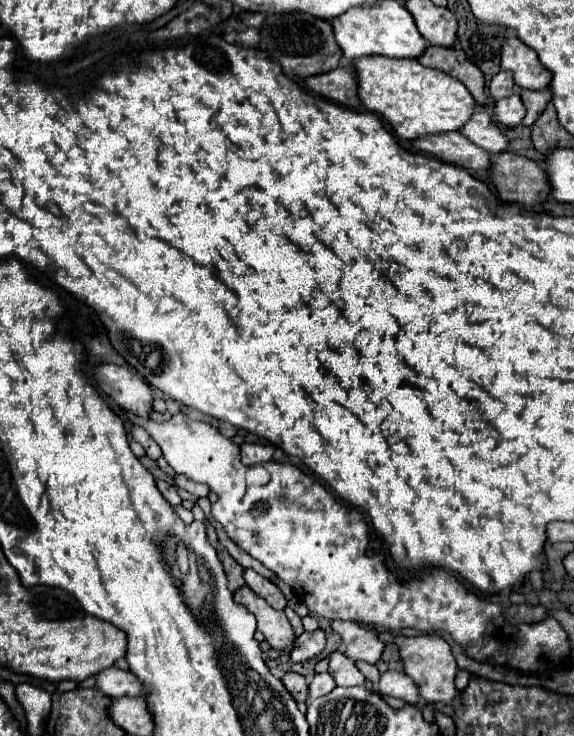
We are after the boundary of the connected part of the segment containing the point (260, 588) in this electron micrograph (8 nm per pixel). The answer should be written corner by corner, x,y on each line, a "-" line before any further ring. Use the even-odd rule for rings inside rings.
245,568
243,570
243,578
245,578
245,584
259,596
263,596
267,600
269,606
273,606
275,610
283,610
287,606
287,600
283,596
283,592
273,584
269,582
267,578
263,578
261,574
257,574
255,570
251,568

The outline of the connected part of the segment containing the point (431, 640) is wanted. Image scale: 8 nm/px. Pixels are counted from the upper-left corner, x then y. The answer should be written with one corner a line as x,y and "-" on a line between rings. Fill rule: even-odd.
389,632
379,636
383,642
395,642
401,648
401,658
405,662
405,672
407,676
413,678
413,682
419,688
419,694
425,702
429,704
447,704
451,706
455,698
459,696
459,690
455,688
455,674
457,674
457,662
453,658
451,646
437,634
433,636
417,636
417,638
407,638
407,636
393,636

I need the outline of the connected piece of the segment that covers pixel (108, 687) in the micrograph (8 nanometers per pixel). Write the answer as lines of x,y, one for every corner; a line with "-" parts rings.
105,668
103,672
95,674
95,688
109,698
121,698
121,696
143,696
143,686
131,672
119,670
119,668

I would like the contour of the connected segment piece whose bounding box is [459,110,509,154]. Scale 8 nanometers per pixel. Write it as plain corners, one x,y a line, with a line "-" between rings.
483,110
475,112
459,130
465,138
469,138
475,146
491,152
491,154
499,154
501,150
507,150
509,140
499,132
499,128
495,126
493,118
489,114
485,114

